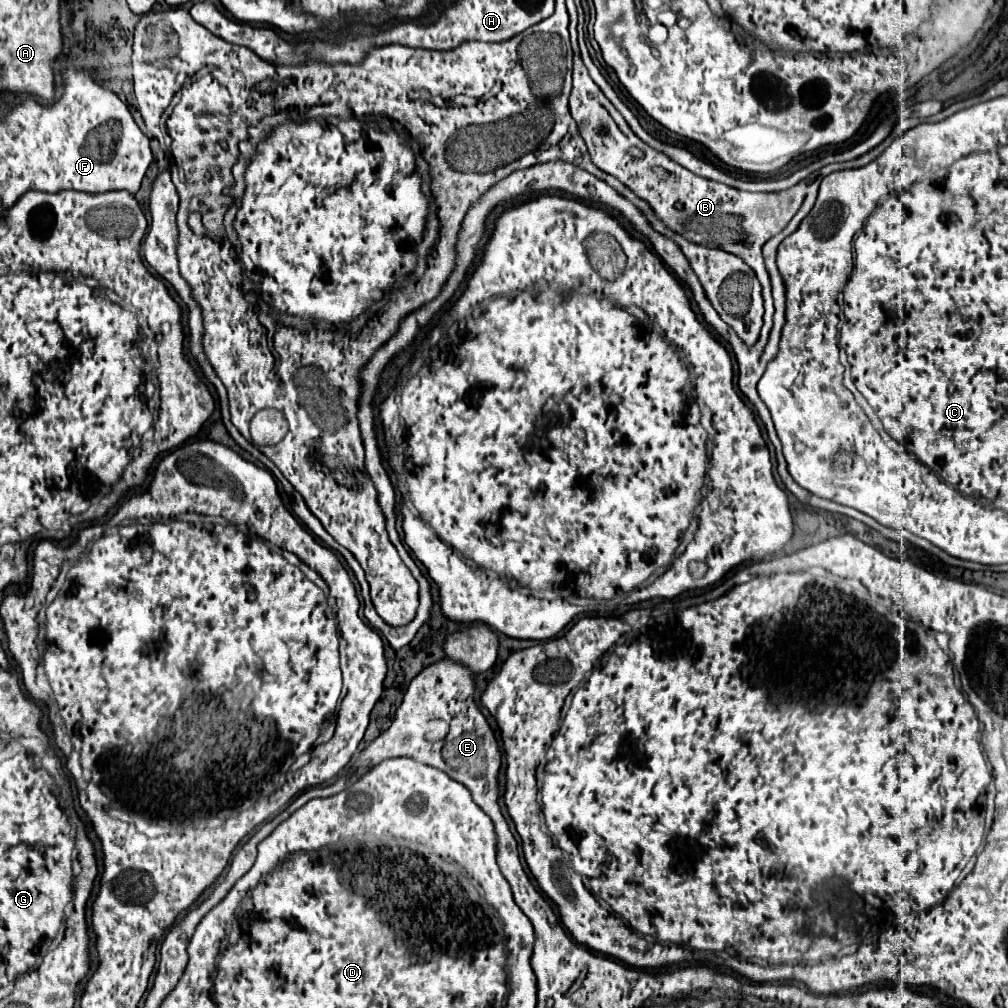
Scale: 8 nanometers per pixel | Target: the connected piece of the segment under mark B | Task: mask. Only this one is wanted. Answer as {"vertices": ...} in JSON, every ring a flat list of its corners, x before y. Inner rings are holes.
{"vertices":[[572,88,572,94,570,94,570,112,572,112,572,118,576,120,576,124,578,124,578,128,580,128,580,134,582,134,582,138,584,138,584,142,588,144,588,152,590,152,590,156,592,156,592,162,594,162,594,164,596,164,598,168,602,168,604,172,608,172,608,174,612,174,612,176,616,176,616,178,618,178,620,182,624,182,624,184,626,184,628,188,632,188,632,190,634,190,634,192,636,192,636,194,638,194,640,198,644,198,644,200,646,200,646,202,648,202,648,204,650,204,650,206,654,208,654,212,658,214,658,218,660,218,660,220,662,220,662,222,664,222,664,224,666,224,668,228,672,228,674,232,678,232,678,234,680,234,680,236,684,236,686,240,690,240,690,242,696,242,696,244,702,244,702,246,708,246,708,248,712,248,712,246,716,246,716,248,720,248,720,250,726,250,726,252,732,252,732,254,736,254,736,256,740,256,740,258,742,258,742,260,744,260,744,262,746,262,748,266,752,266,752,270,754,270,754,268,756,268,756,270,760,270,760,268,766,268,766,266,764,266,764,258,762,258,762,246,764,246,764,244,766,244,766,242,768,242,770,238,774,238,772,236,776,236,776,234,780,234,778,232,780,232,780,230,782,230,782,228,784,228,786,224,790,224,790,220,794,220,794,222,798,224,798,222,801,222,804,219,802,218,802,216,804,216,804,214,806,214,808,210,811,210,813,208,818,195,818,190,816,190,816,180,814,180,814,182,811,182,808,185,807,194,806,194,806,180,802,180,800,184,796,184,796,186,792,186,792,188,788,188,788,190,782,190,782,192,770,192,770,194,754,194,754,192,744,192,744,190,736,190,736,188,730,188,730,186,726,186,726,184,720,184,720,182,712,182,712,180,706,180,706,178,700,178,700,176,696,176,696,174,692,174,690,170,686,170,686,168,682,168,680,164,676,164,676,162,672,162,672,160,670,160,670,158,668,158,666,154,660,154,660,152,656,152,654,148,650,148,650,146,646,146,646,144,644,144,644,142,642,142,642,140,640,140,640,138,638,138,638,136,636,136,636,134,634,134,634,132,630,130,630,126,628,126,628,124,624,122,624,118,622,118,622,116,618,116,618,112,614,110,614,106,612,106,612,104,608,104,608,102,604,104,604,102,602,102,602,98,604,98,604,94,600,92,600,88],[804,196,808,196,808,198,810,198,812,202,810,202,810,204,804,204,804,208,802,208,802,205,800,207,800,204,802,204,802,200,804,200]]}

